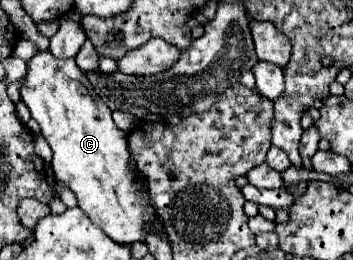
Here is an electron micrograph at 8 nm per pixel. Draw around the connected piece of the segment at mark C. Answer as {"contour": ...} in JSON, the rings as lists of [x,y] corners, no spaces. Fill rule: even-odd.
{"contour":[[[49,51],[37,53],[27,63],[25,83],[21,87],[21,99],[29,107],[31,117],[39,123],[43,137],[53,149],[53,171],[59,185],[71,189],[79,201],[79,207],[85,215],[99,227],[107,237],[117,243],[135,243],[143,241],[143,221],[155,215],[147,197],[137,195],[137,179],[129,169],[129,151],[127,151],[127,135],[115,127],[111,119],[111,109],[93,93],[93,85],[87,75],[77,67],[75,59],[57,59]]]}

